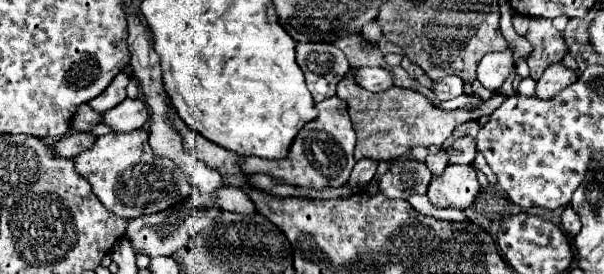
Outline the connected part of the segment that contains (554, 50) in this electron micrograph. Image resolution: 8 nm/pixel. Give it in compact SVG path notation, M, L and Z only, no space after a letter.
M529 18L529 20L531 22L525 38L529 38L533 50L527 58L527 64L531 68L531 78L539 80L545 68L551 64L559 64L569 50L561 32L553 26L549 18Z

